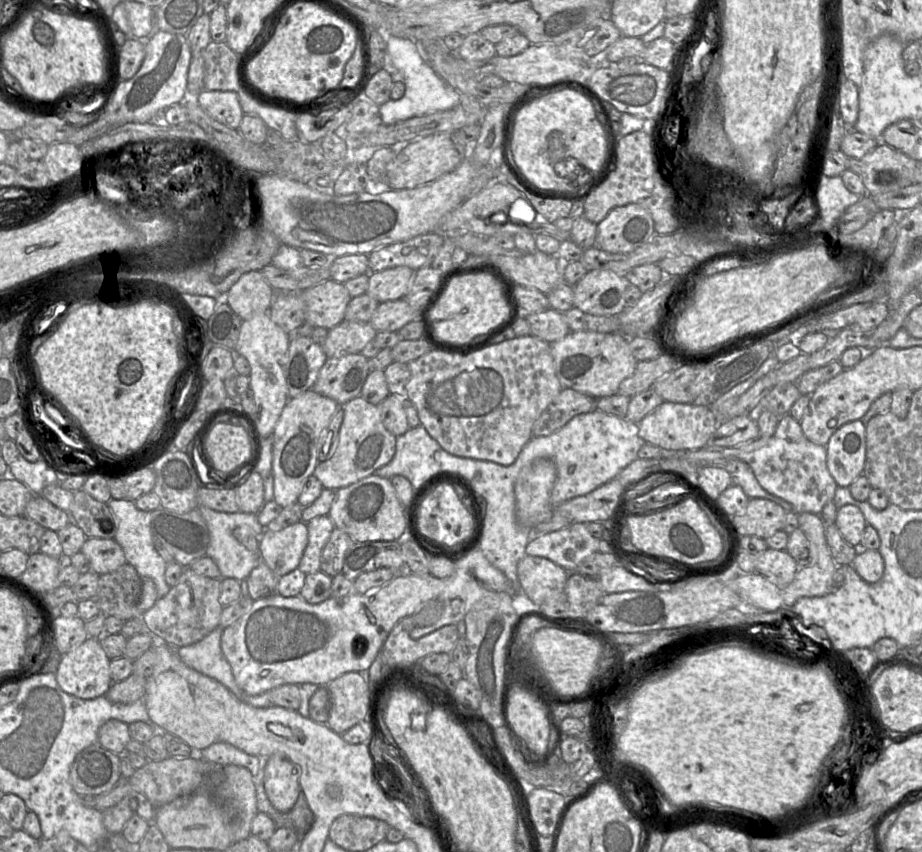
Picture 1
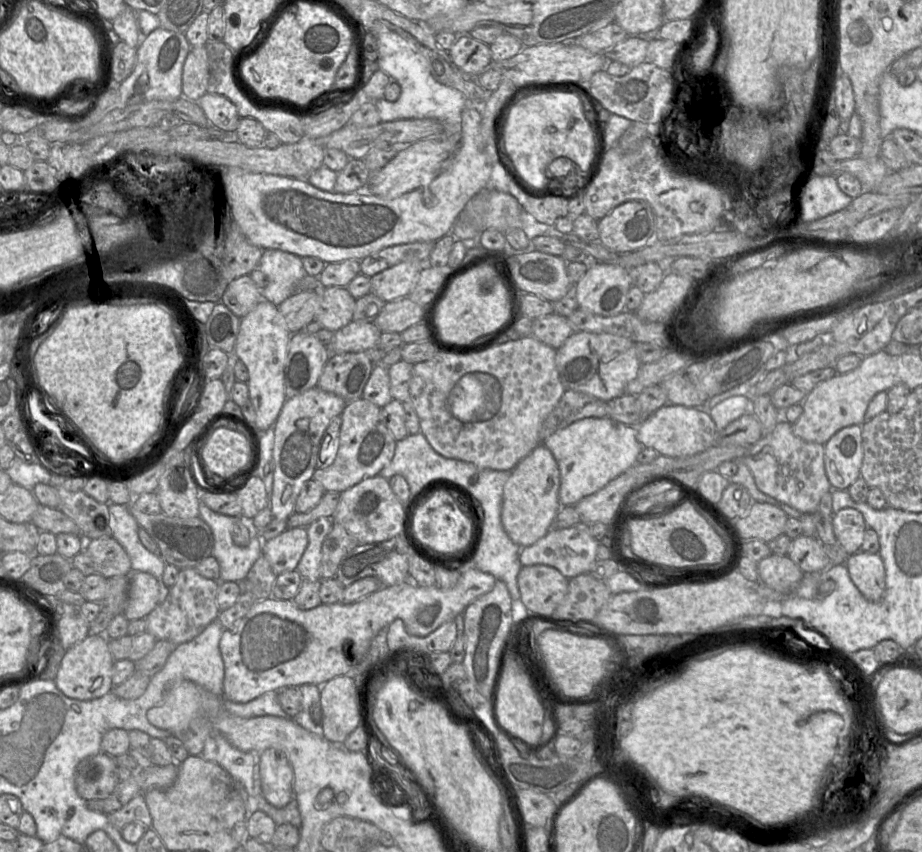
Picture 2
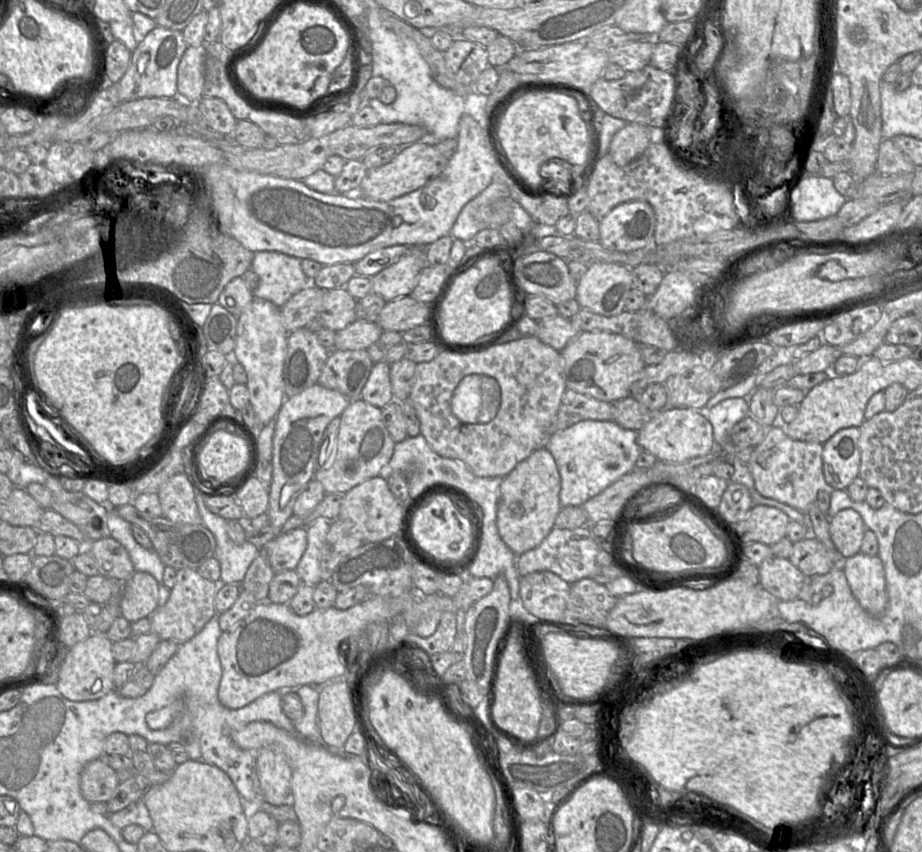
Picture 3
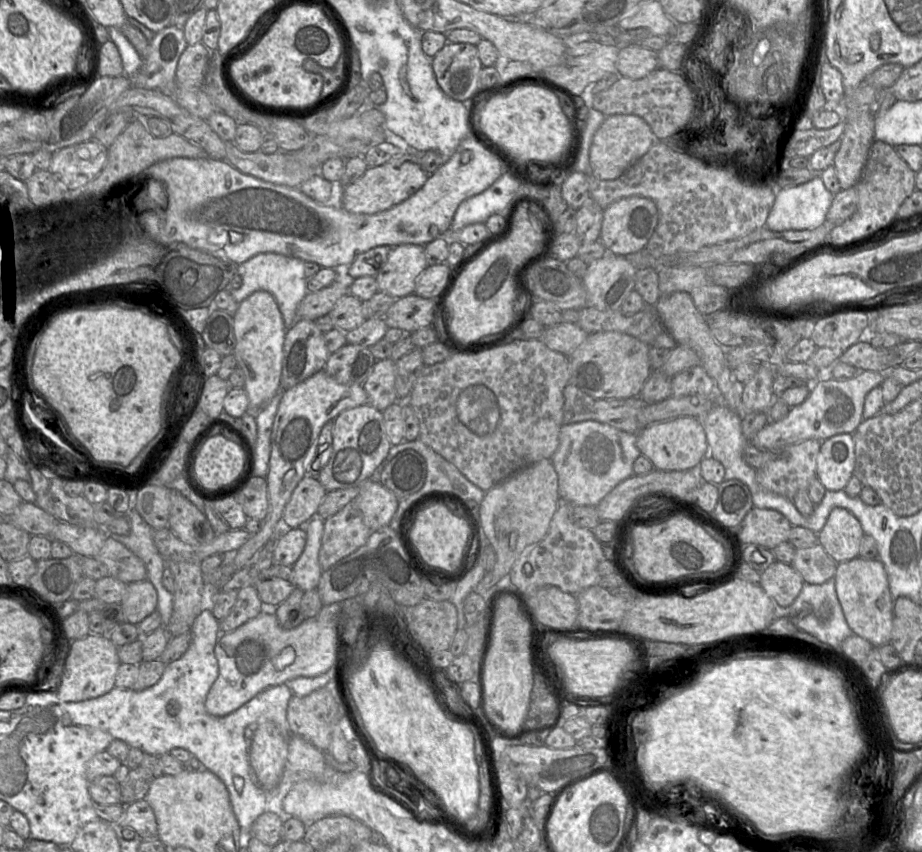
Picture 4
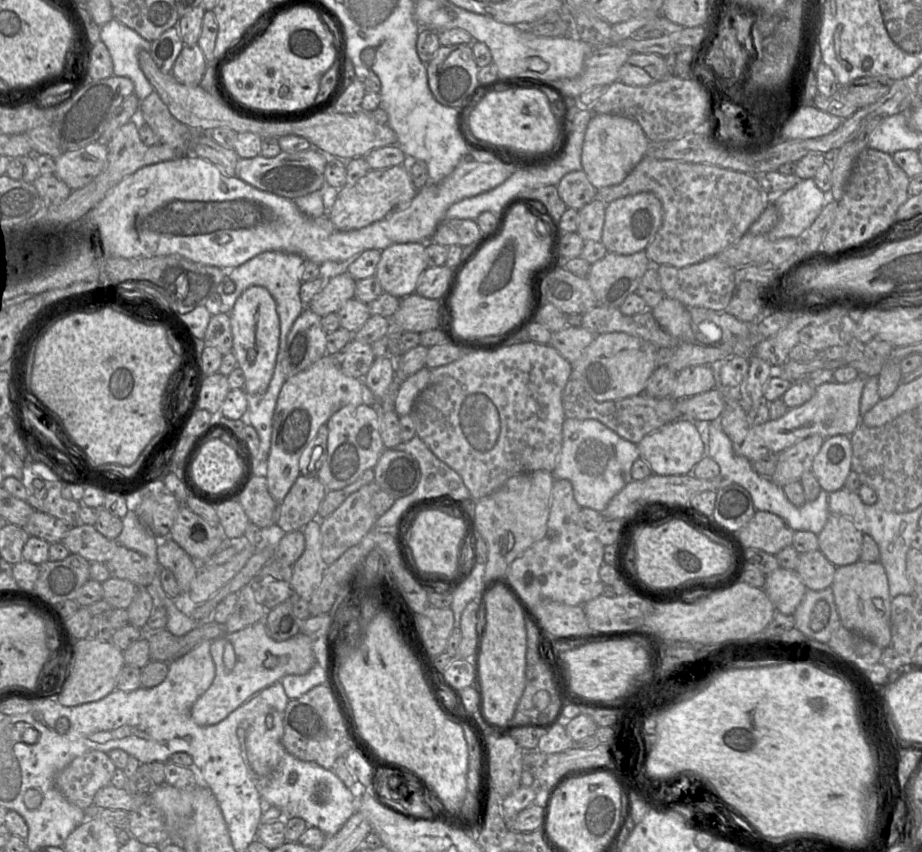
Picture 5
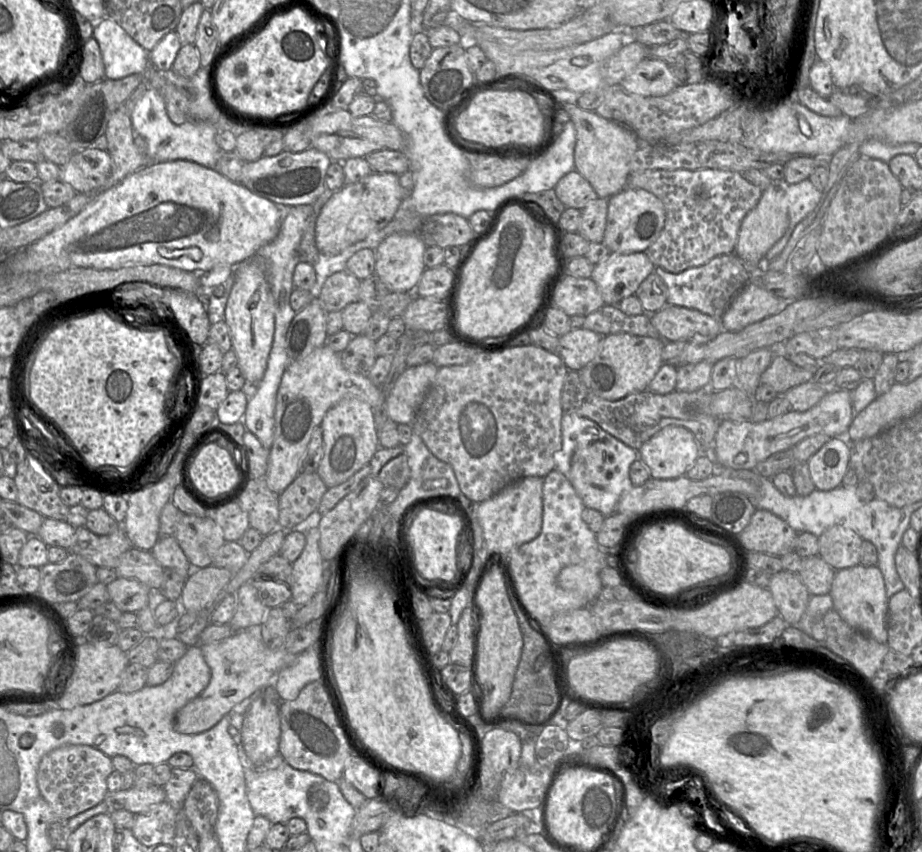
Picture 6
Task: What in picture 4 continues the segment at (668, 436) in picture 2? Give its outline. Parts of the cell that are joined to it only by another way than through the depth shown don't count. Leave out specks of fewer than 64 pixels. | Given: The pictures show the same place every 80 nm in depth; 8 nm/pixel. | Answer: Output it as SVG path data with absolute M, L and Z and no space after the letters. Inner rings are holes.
M691 416L653 423L641 429L637 434L637 447L655 469L664 471L697 469L702 459L709 454L703 423Z

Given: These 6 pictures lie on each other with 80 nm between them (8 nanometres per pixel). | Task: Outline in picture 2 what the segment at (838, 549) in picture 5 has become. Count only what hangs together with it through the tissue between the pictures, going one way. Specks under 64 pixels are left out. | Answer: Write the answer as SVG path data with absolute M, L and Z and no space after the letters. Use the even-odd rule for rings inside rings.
M841 509L832 515L832 525L837 540L849 555L861 551L867 526L858 510Z

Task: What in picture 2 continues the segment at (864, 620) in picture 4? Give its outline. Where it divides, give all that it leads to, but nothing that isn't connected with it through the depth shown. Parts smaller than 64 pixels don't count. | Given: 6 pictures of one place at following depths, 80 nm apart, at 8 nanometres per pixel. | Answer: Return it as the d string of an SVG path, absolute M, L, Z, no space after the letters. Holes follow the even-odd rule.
M859 551L849 555L845 565L862 595L871 602L879 602L885 590L885 567L879 553Z

